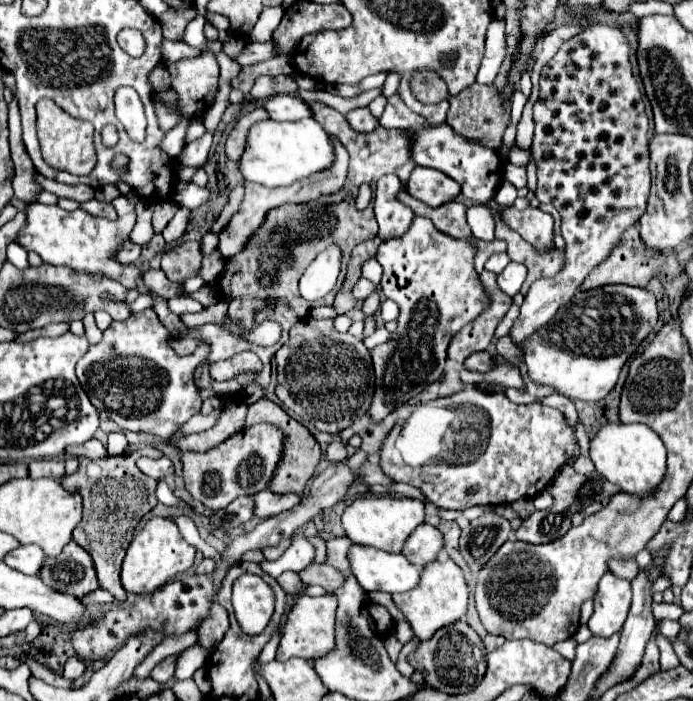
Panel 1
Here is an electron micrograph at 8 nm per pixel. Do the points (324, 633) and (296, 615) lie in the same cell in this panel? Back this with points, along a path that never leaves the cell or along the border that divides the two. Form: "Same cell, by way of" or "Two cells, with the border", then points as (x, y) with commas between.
Same cell, by way of (307, 632)

